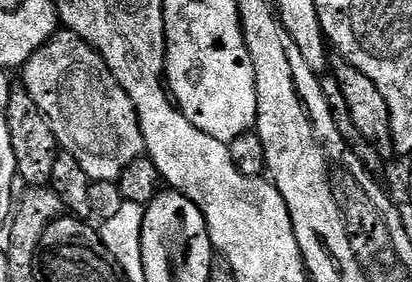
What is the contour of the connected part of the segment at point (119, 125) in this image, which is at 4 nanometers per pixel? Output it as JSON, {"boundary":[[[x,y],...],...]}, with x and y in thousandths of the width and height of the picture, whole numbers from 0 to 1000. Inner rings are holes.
{"boundary":[[[141,106],[66,213],[56,262],[56,305],[124,443],[146,532],[192,571],[218,642],[279,649],[318,571],[352,550],[347,472],[318,344],[299,330],[238,181],[182,113]]]}

